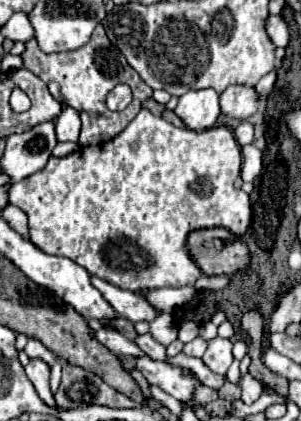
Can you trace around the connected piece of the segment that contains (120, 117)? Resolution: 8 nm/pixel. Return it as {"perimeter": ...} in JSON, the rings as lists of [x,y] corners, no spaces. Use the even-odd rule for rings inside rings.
{"perimeter":[[[99,25],[93,31],[87,45],[83,45],[81,49],[75,49],[75,51],[67,51],[67,53],[47,55],[47,53],[39,51],[39,45],[35,43],[35,39],[29,39],[25,43],[25,51],[21,53],[21,59],[23,59],[23,67],[27,71],[35,73],[39,79],[43,79],[47,83],[51,95],[57,101],[81,111],[83,127],[81,127],[79,145],[83,145],[83,147],[99,145],[103,141],[113,139],[119,131],[123,131],[135,119],[135,115],[141,111],[143,101],[147,101],[153,93],[153,89],[147,87],[141,81],[141,77],[127,65],[121,51],[107,39],[103,25]],[[119,83],[127,83],[133,89],[133,101],[127,105],[127,109],[113,113],[107,109],[105,97]]]}

